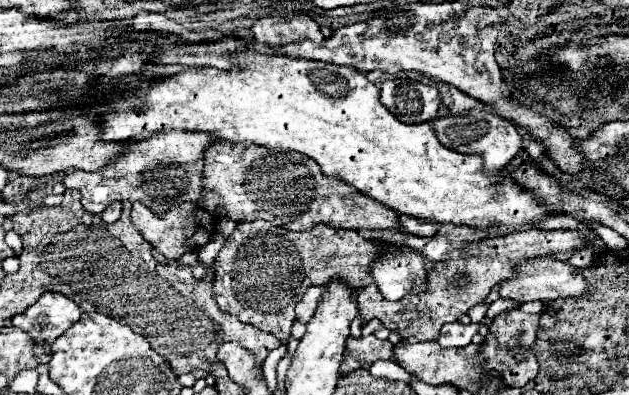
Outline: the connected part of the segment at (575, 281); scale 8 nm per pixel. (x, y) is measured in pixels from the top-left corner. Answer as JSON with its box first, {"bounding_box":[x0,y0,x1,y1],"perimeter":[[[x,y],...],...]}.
{"bounding_box":[499,257,591,303],"perimeter":[[[537,257],[537,259],[519,263],[517,275],[503,281],[499,293],[501,293],[501,297],[515,299],[519,303],[535,301],[535,299],[549,303],[555,299],[587,299],[587,297],[591,297],[591,287],[587,283],[587,279],[583,277],[583,273],[577,271],[577,267],[569,265],[567,261],[559,261],[553,257]]]}

